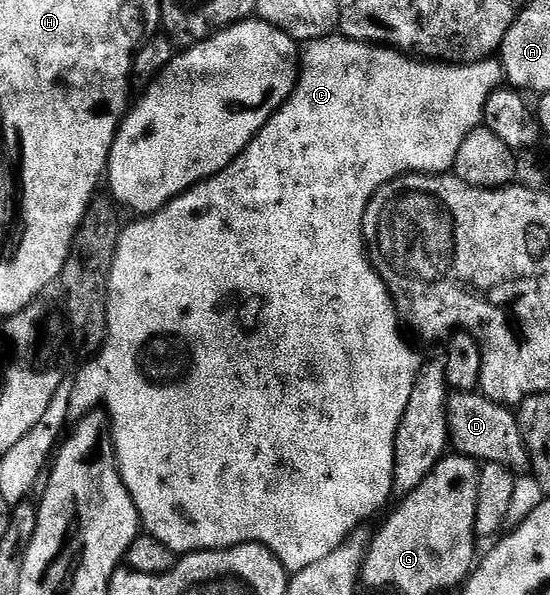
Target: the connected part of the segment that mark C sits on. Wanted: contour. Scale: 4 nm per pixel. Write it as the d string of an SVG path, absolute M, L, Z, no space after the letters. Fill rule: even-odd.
M330 35L330 36L327 36L327 37L321 37L321 38L320 38L320 39L318 39L318 40L317 40L317 41L311 41L311 42L308 42L308 44L306 44L306 45L305 45L305 46L304 46L304 49L303 49L303 52L302 52L302 53L301 53L301 54L300 54L300 57L299 57L299 72L298 72L298 74L297 74L297 85L296 85L296 86L295 86L295 88L294 88L294 89L293 89L293 93L292 93L292 95L290 95L290 96L289 96L289 97L288 97L288 99L287 99L287 100L285 100L285 102L283 102L283 103L282 103L282 105L281 105L281 108L280 108L280 109L278 109L278 110L277 110L277 112L276 112L276 113L274 113L274 114L273 114L273 118L271 118L271 120L269 120L269 121L268 121L268 123L267 123L267 124L266 124L266 125L265 125L265 126L263 126L263 127L262 127L262 128L261 128L261 129L260 129L260 131L258 131L258 132L257 132L257 133L256 133L256 134L255 134L255 135L254 135L254 136L253 136L253 142L251 142L251 144L250 144L250 145L249 145L249 146L248 146L248 147L246 147L246 149L244 149L244 151L242 151L242 152L241 152L241 154L239 154L239 156L238 156L238 157L237 157L237 158L235 158L235 159L234 159L234 161L233 161L233 162L232 162L232 163L231 163L231 164L229 164L229 166L227 166L227 168L225 168L225 170L223 170L223 171L222 171L222 173L216 173L216 174L215 174L215 175L214 175L214 176L213 176L213 177L208 177L208 178L207 178L207 179L206 179L206 180L205 180L205 181L201 181L201 182L200 182L200 183L198 183L198 184L197 184L197 185L192 185L192 186L191 186L191 187L190 187L190 188L189 188L189 190L188 190L188 191L187 191L187 192L185 192L185 193L180 193L180 194L179 194L179 195L178 195L178 196L177 196L177 197L175 197L175 198L173 198L173 200L172 200L172 201L170 201L170 202L169 202L169 204L168 204L168 205L166 205L166 206L165 206L165 208L164 208L164 209L161 209L161 210L159 210L159 212L157 212L157 213L155 213L155 214L152 214L152 215L145 215L145 216L142 216L142 217L141 217L141 218L140 218L140 219L133 219L133 222L131 222L131 223L130 223L130 225L129 225L129 222L128 222L128 224L126 224L126 225L125 225L125 226L124 226L124 228L122 228L122 231L121 231L121 235L120 235L120 237L119 237L119 243L118 243L118 244L117 244L117 250L116 250L116 251L115 251L115 259L114 259L114 260L113 260L113 262L112 262L112 263L111 263L111 275L110 275L110 276L109 276L109 302L108 302L108 303L107 303L107 317L106 317L106 335L105 335L105 342L103 342L103 344L102 344L102 347L101 347L101 350L100 350L100 351L99 351L99 352L98 352L98 353L97 353L97 355L96 355L96 356L94 356L94 357L93 357L93 358L92 358L92 359L89 359L89 360L86 360L86 361L85 361L85 362L84 362L84 363L86 363L86 365L85 365L85 366L83 366L83 367L82 367L82 369L81 369L81 370L79 370L79 371L78 371L78 372L77 372L77 371L76 371L76 373L75 373L75 376L74 376L74 391L72 391L72 393L71 393L71 399L70 399L70 411L69 411L69 416L70 416L70 418L73 418L73 419L80 419L80 418L82 418L82 417L84 417L84 416L85 416L85 414L87 414L87 413L92 413L92 412L94 412L94 410L96 410L96 409L97 409L97 408L98 408L98 406L100 406L100 405L97 405L97 404L99 404L99 403L100 403L100 401L102 401L102 403L103 403L103 404L105 404L105 406L103 406L103 409L104 409L104 412L105 412L105 413L106 413L106 414L107 414L107 416L108 416L108 418L109 418L109 423L110 423L110 426L111 426L111 440L112 440L112 442L113 442L113 451L114 451L114 453L116 453L116 454L117 454L117 470L118 470L118 471L120 471L120 472L121 472L121 478L122 478L122 479L123 479L123 483L124 483L124 484L125 484L125 486L126 486L126 487L127 487L127 491L128 491L128 492L129 492L129 494L130 494L130 495L131 495L131 499L132 499L132 500L133 500L133 502L134 502L134 503L135 503L135 507L136 507L136 508L137 508L137 515L138 515L138 518L139 518L139 521L140 521L140 524L141 524L141 525L142 525L142 526L143 526L143 529L144 529L144 532L145 532L145 533L146 533L146 534L148 534L148 536L151 536L151 537L154 537L154 538L155 538L155 539L159 539L159 543L167 543L167 547L171 547L171 548L172 548L172 549L173 549L173 551L174 551L174 553L176 553L176 554L178 554L178 555L184 555L184 554L186 554L186 553L196 553L196 552L198 552L198 551L200 551L200 550L202 550L202 549L229 549L229 548L231 548L231 547L232 547L232 545L262 545L262 546L263 546L263 547L267 547L267 548L268 548L268 549L270 549L270 550L271 550L271 552L272 552L272 553L273 553L273 554L274 554L274 555L275 555L275 556L276 556L276 557L277 557L277 561L278 561L278 563L280 563L280 564L281 564L281 565L282 565L282 567L284 567L284 568L285 568L285 570L286 570L286 571L288 571L288 572L289 572L289 573L290 573L290 574L294 574L294 573L298 573L298 572L299 572L299 571L303 571L303 567L311 567L311 563L319 563L319 559L323 559L323 558L325 558L325 557L326 557L326 556L327 556L327 555L331 555L331 551L335 551L335 550L336 550L336 549L337 549L337 548L338 548L338 547L339 547L339 546L340 546L340 545L341 545L341 544L343 544L343 542L344 542L344 541L346 541L346 539L348 539L348 537L349 537L349 536L350 536L350 535L352 535L352 533L354 533L354 532L355 532L355 531L356 531L356 529L359 529L359 528L362 528L362 526L364 526L364 525L365 525L365 524L366 524L366 523L369 523L369 522L365 522L365 521L369 521L369 520L371 520L371 519L372 519L372 517L373 517L373 516L375 516L375 515L376 515L376 513L377 513L377 512L379 512L379 511L380 511L380 509L381 509L381 508L383 508L383 507L384 507L384 505L385 505L385 504L387 504L387 503L388 503L388 501L389 501L389 496L391 496L391 495L392 495L392 496L394 496L394 493L395 493L395 490L394 490L394 487L393 487L393 468L394 468L394 467L395 467L395 435L396 435L396 434L397 434L397 432L398 432L398 431L399 431L399 423L400 423L400 422L401 422L401 420L402 420L402 419L403 419L403 411L407 411L407 399L411 399L411 387L415 387L415 379L416 379L416 378L417 378L417 371L418 371L418 369L420 369L420 368L421 368L421 366L422 366L422 364L423 364L423 361L422 361L422 358L420 358L420 359L419 359L419 358L417 358L417 353L416 353L416 351L415 351L415 350L413 350L413 349L412 349L412 347L411 347L411 346L409 346L409 345L408 345L408 343L407 343L407 342L405 342L405 337L404 337L404 335L403 335L403 334L401 334L401 329L402 329L402 326L401 326L401 325L400 325L400 324L399 324L399 318L398 318L398 316L397 316L397 304L396 304L396 303L394 303L394 302L393 302L393 297L392 297L392 296L391 296L391 295L390 295L390 294L389 294L389 288L387 288L387 286L385 286L385 284L384 284L384 283L383 283L383 279L382 279L382 278L381 278L381 276L380 276L380 275L378 275L378 273L377 273L377 270L376 270L376 269L374 269L374 267L373 267L373 262L372 262L372 261L370 261L370 259L369 259L369 254L368 254L368 252L367 252L367 250L366 250L366 248L365 248L365 233L364 233L364 232L363 232L363 231L362 231L362 229L361 229L361 224L362 224L362 223L363 223L363 219L364 219L364 218L365 218L365 212L366 212L366 211L367 211L367 207L368 207L368 206L369 206L369 201L370 201L370 199L371 199L371 198L372 198L372 197L373 197L373 196L374 196L374 195L375 195L375 194L377 194L377 192L378 192L378 191L379 191L379 190L380 190L380 189L381 189L381 188L382 188L382 187L383 187L383 186L384 186L384 185L386 185L386 184L387 184L387 183L391 183L391 182L392 182L392 181L395 181L395 180L397 180L397 178L398 178L398 177L403 177L403 176L406 176L406 175L445 175L445 174L448 174L448 173L449 173L449 172L450 172L450 170L452 170L452 168L453 168L453 165L454 165L454 164L455 164L455 163L456 163L456 156L457 156L457 155L459 155L459 147L460 147L460 144L461 144L461 143L463 143L463 141L464 141L464 140L467 140L467 139L469 139L469 136L470 136L470 135L471 135L471 133L472 133L472 131L473 131L473 129L476 129L476 128L477 128L477 127L478 127L478 126L480 126L480 125L481 125L481 124L482 124L482 117L483 117L483 115L484 115L484 105L485 105L485 104L486 104L486 103L487 103L487 101L488 101L488 97L489 97L489 96L491 96L491 95L492 95L492 93L493 93L493 92L495 92L495 91L496 91L496 90L497 90L497 89L500 89L500 88L502 88L502 85L503 85L503 70L502 70L502 68L501 68L501 62L500 62L500 60L497 60L497 59L486 59L486 60L483 60L483 61L472 61L472 62L471 62L471 64L469 64L469 65L450 65L450 64L448 64L448 63L426 63L426 62L425 62L425 61L424 61L424 60L421 60L421 59L414 59L414 58L412 58L412 57L410 57L410 56L408 56L408 55L406 55L406 54L404 54L404 53L402 53L402 52L400 52L400 51L398 51L398 50L396 50L396 49L394 49L394 48L392 48L392 47L386 47L386 46L384 46L384 45L378 45L378 44L376 44L376 43L370 43L370 42L367 42L367 41L353 41L353 40L352 40L352 39L350 39L350 37L346 37L346 36L344 36L344 35Z

